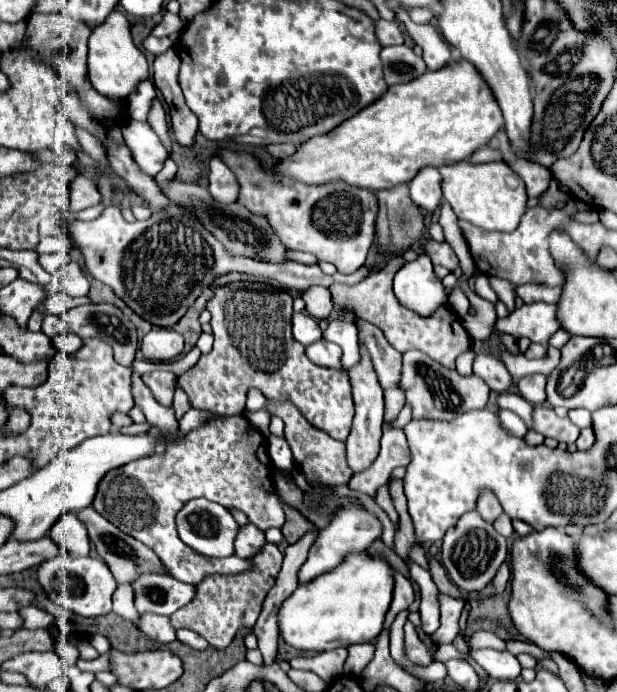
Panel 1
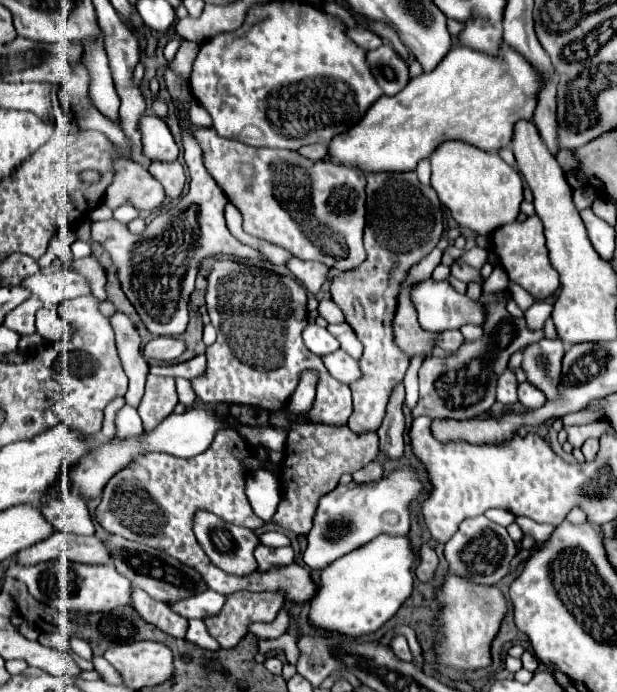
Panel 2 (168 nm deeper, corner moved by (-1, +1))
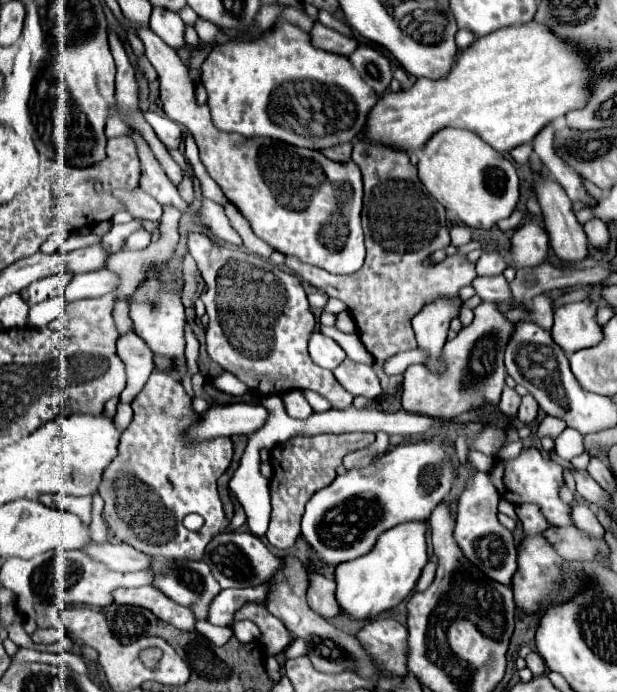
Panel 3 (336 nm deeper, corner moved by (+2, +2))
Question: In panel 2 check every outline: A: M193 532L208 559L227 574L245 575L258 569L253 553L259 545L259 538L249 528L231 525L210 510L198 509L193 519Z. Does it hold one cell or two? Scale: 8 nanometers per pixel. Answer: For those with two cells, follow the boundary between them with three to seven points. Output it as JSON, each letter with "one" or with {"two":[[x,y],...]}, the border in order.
{"A":"one"}

